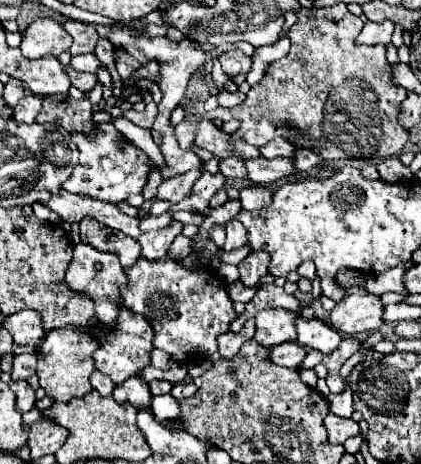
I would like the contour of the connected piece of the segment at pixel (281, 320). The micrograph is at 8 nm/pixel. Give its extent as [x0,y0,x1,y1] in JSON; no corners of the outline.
[255,309,297,347]

